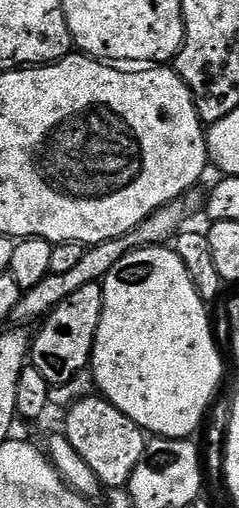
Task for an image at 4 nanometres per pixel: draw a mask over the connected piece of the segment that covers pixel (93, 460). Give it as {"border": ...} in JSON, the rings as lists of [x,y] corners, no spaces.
{"border":[[[101,395],[93,396],[80,398],[67,411],[64,435],[72,447],[80,451],[80,459],[84,459],[84,463],[96,471],[106,489],[121,489],[129,486],[132,471],[136,471],[146,450],[148,437],[139,425],[124,415],[124,411],[112,407],[112,403],[108,403]]]}

